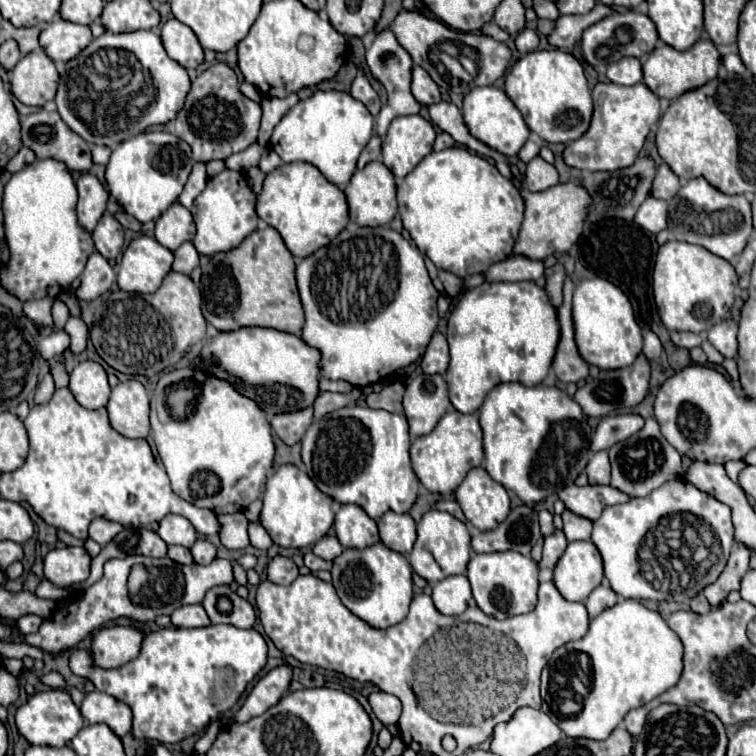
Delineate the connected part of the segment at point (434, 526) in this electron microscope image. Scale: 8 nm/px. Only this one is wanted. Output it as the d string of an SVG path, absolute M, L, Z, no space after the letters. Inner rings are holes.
M429 510L427 514L423 514L421 522L417 524L415 546L409 554L409 562L421 578L435 584L447 576L465 574L469 558L471 558L471 536L461 520L457 520L449 512L439 510Z

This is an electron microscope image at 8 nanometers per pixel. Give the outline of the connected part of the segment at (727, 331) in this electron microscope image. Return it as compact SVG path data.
M723 320L723 322L715 324L709 330L709 342L725 358L735 358L737 356L737 322L735 320Z

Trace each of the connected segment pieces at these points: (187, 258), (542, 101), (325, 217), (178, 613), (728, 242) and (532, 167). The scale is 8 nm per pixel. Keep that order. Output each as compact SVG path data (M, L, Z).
M191 242L181 244L173 254L175 254L175 262L173 262L175 272L191 274L193 268L199 266L199 254L197 254L197 250L195 250L195 246Z
M535 50L521 56L505 76L505 94L523 114L527 126L545 142L573 142L589 126L593 102L579 60L561 50Z
M307 162L281 164L265 176L263 190L257 194L257 216L281 234L297 258L307 258L317 248L327 246L349 222L345 194Z
M193 604L193 606L177 608L171 614L171 624L175 624L177 628L201 628L201 626L209 626L211 620L201 604Z
M705 178L689 180L677 196L669 202L669 232L675 240L699 244L709 252L731 260L743 252L749 234L753 232L751 226L751 204L745 196L727 196L713 188Z
M533 158L527 164L527 172L525 172L525 186L531 192L543 192L547 188L553 188L555 184L559 184L559 174L555 170L553 164L545 162L543 158Z

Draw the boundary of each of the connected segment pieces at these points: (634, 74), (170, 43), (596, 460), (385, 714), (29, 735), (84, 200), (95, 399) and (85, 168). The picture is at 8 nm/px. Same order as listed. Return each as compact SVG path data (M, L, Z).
M623 58L623 60L617 60L617 62L609 64L607 78L613 84L621 84L621 86L631 86L631 84L641 82L643 80L643 70L641 70L639 58Z
M171 18L163 24L161 40L163 40L167 54L173 60L177 60L183 68L195 70L203 62L205 54L203 54L203 48L199 44L197 36L193 34L193 30L189 26L181 24L179 20Z
M601 450L601 452L595 452L585 468L587 472L587 478L589 478L589 484L609 484L609 458L607 458L607 452Z
M381 690L371 692L371 694L369 694L369 704L371 704L375 716L377 716L385 726L395 724L395 722L399 720L399 716L401 716L401 702L399 702L399 698L393 696L393 694L387 694L387 692L381 692Z
M45 690L33 694L23 706L19 706L15 714L15 724L19 728L19 734L25 736L29 744L63 748L83 728L83 716L65 690Z
M81 174L75 180L75 186L79 192L77 220L79 224L83 224L83 228L87 228L87 232L91 232L105 212L109 194L93 174Z
M91 360L75 366L75 370L71 372L69 390L83 408L87 410L103 408L109 400L109 382L103 366Z
M39 110L39 112L23 118L21 120L21 142L23 142L23 146L27 146L35 152L37 160L45 160L45 158L63 160L63 164L67 164L69 172L89 172L89 168L93 166L87 142L83 138L79 138L75 132L71 132L67 128L67 124L63 124L63 120L57 112Z

